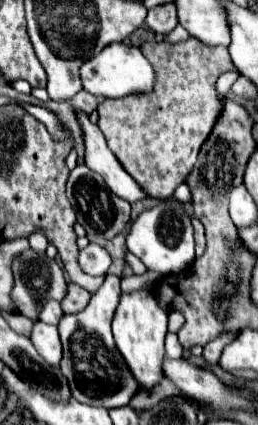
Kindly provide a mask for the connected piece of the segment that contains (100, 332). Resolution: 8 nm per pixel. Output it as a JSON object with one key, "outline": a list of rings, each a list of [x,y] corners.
{"outline":[[[108,273],[102,287],[92,295],[88,307],[80,313],[64,315],[62,321],[58,323],[58,331],[64,347],[60,369],[68,379],[72,395],[80,403],[114,409],[114,407],[128,405],[132,395],[140,389],[112,339],[110,325],[112,325],[112,313],[116,311],[118,299],[120,299],[120,277]]]}

